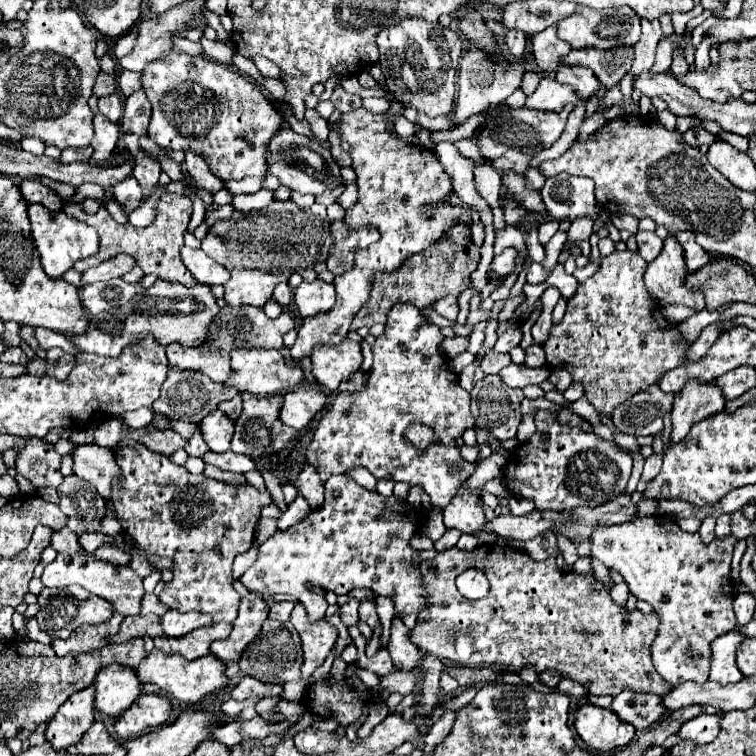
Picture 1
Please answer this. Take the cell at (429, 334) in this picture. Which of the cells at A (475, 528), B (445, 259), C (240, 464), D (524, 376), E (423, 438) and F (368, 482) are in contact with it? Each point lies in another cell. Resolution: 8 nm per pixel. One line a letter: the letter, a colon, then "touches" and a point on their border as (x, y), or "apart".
A: touches (449, 501)
B: touches (403, 302)
C: apart
D: apart
E: touches (414, 445)
F: touches (364, 468)

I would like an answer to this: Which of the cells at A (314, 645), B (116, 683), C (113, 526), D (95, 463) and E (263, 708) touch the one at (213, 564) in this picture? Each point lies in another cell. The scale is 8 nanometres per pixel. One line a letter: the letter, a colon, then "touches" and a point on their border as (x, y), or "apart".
A: apart
B: apart
C: touches (120, 524)
D: touches (121, 474)
E: apart

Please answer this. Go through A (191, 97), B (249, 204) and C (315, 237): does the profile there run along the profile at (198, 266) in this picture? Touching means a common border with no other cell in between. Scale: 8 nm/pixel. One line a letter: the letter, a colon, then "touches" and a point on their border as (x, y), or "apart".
A: apart
B: apart
C: touches (218, 263)

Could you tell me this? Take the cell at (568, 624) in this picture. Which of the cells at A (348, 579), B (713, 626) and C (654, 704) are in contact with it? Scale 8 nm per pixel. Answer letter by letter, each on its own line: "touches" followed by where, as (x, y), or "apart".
A: touches (423, 589)
B: touches (651, 654)
C: touches (638, 692)

